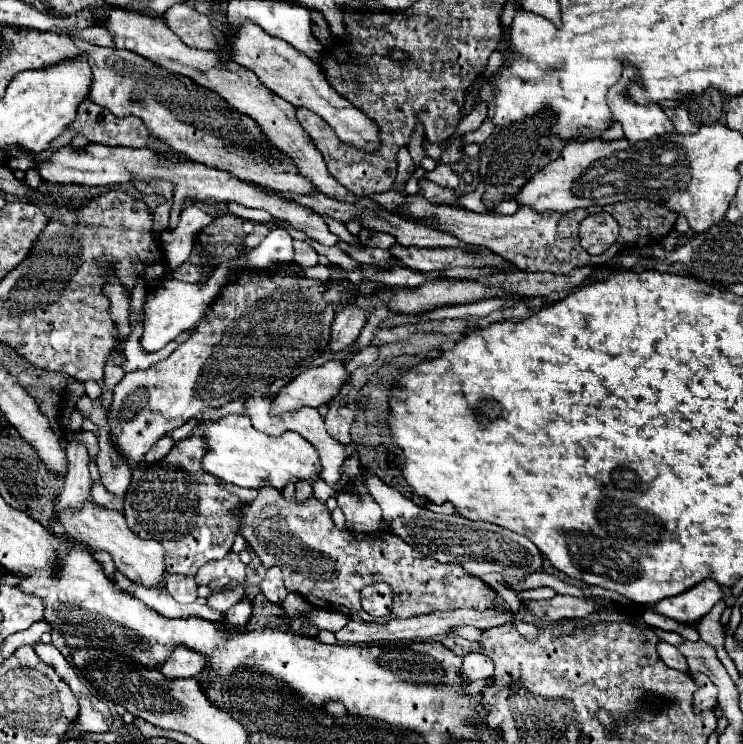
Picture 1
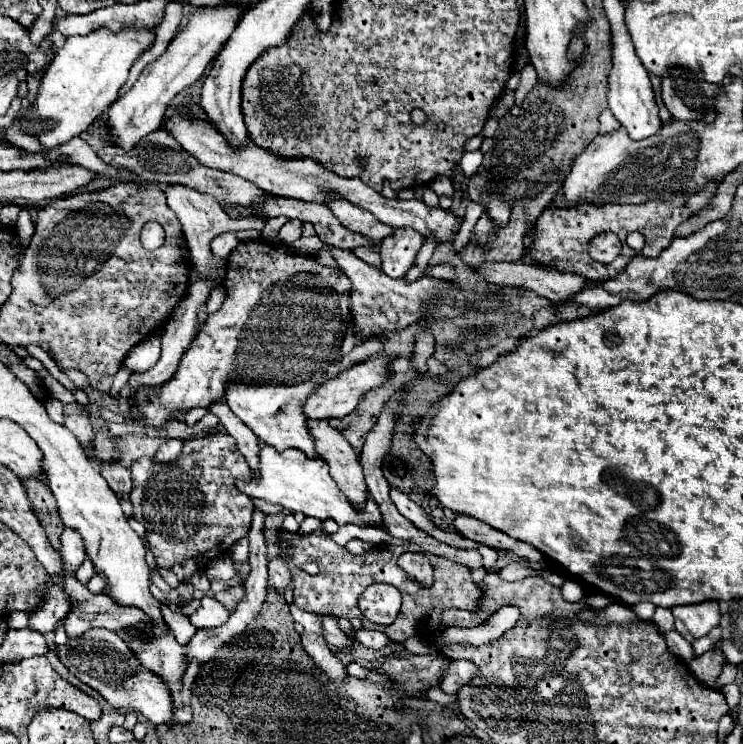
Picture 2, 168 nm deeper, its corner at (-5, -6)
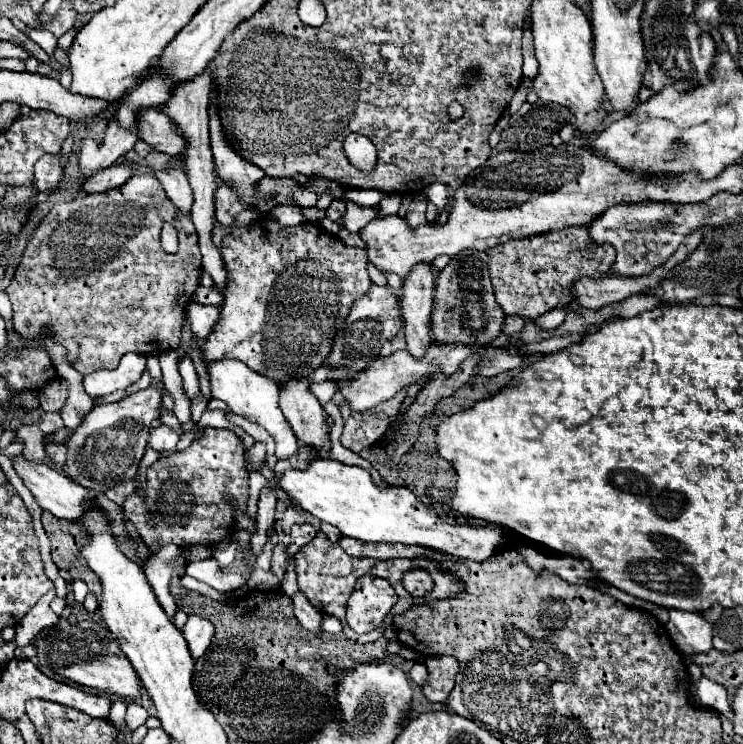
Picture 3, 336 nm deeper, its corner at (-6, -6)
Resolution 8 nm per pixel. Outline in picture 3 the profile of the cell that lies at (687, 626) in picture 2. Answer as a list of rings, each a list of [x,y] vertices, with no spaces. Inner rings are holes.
[[[669,610],[667,632],[685,654],[701,654],[713,648],[713,626],[697,612]]]

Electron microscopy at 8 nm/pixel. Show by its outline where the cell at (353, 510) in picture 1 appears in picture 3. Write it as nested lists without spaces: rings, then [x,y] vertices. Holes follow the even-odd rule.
[[[291,378],[279,386],[279,408],[291,424],[297,440],[307,446],[321,446],[321,450],[325,450],[321,456],[327,456],[331,446],[329,426],[325,424],[327,414],[319,400],[309,392],[309,382],[305,378]]]

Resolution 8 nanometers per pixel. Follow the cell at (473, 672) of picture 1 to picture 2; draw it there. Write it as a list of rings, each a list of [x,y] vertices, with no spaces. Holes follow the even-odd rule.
[[[454,660],[454,662],[450,662],[450,668],[444,672],[440,688],[448,694],[456,694],[464,684],[474,680],[478,674],[480,674],[480,670],[472,662]]]

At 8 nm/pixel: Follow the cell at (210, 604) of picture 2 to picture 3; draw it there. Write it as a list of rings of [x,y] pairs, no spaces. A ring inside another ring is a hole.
[[[189,616],[187,626],[183,628],[183,636],[187,640],[189,652],[193,658],[201,658],[205,654],[205,650],[211,644],[213,638],[213,624],[205,618],[197,618],[197,616]]]

